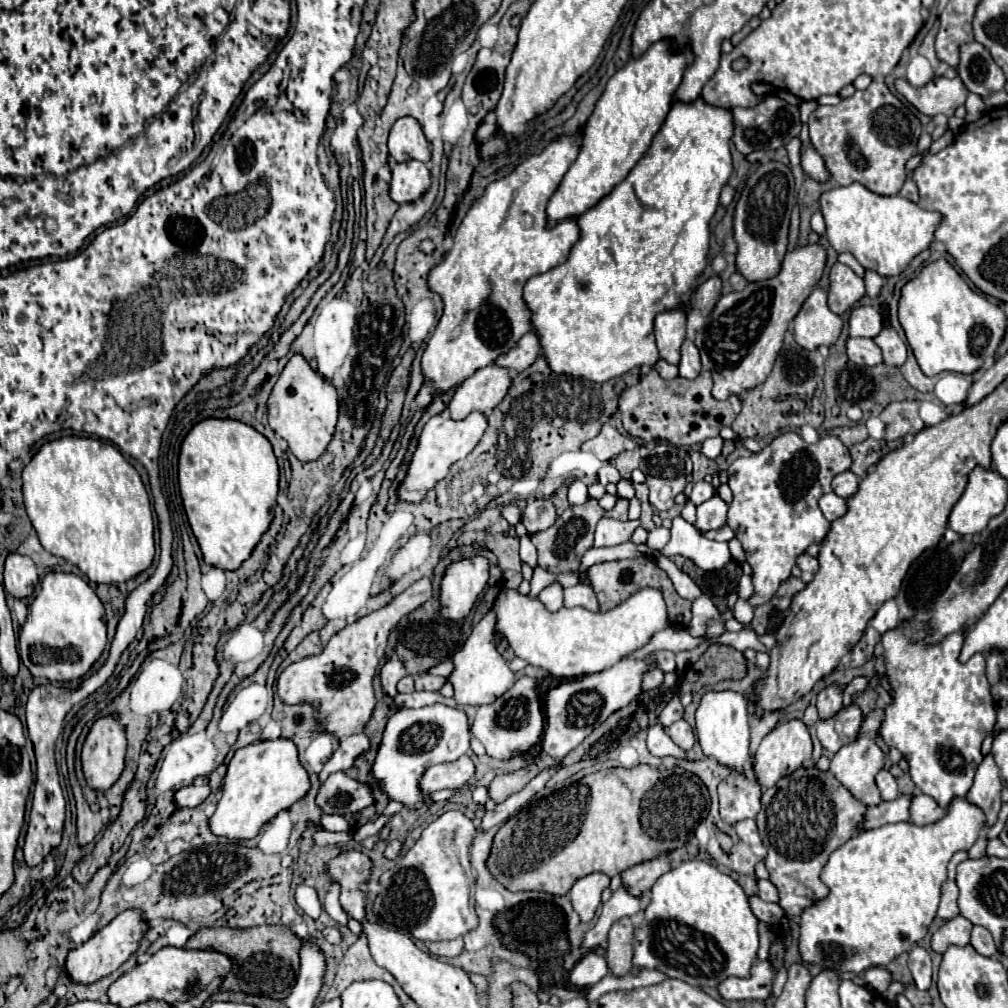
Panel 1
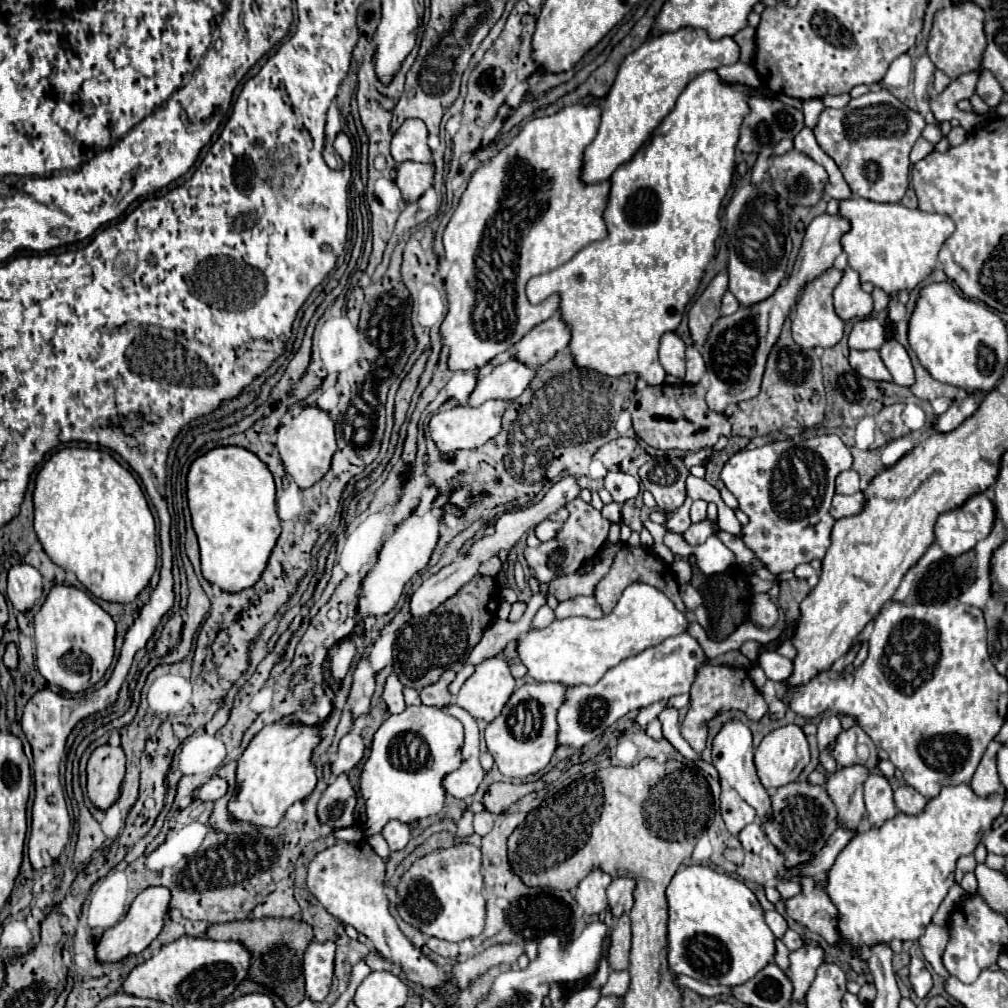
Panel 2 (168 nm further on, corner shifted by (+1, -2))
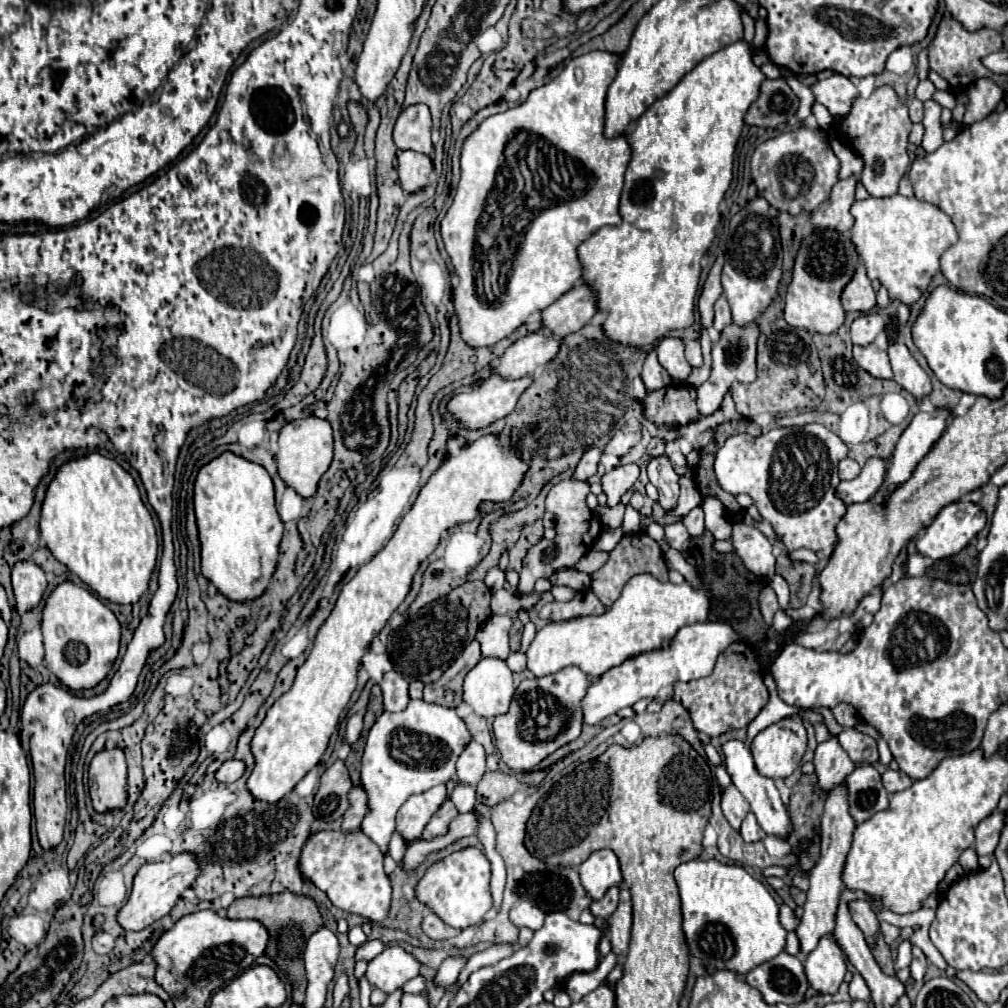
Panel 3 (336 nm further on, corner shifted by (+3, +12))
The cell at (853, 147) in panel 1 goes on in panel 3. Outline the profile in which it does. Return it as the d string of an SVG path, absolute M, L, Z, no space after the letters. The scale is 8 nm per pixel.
M879 87L869 99L857 99L847 119L835 117L835 129L845 137L847 145L865 159L861 183L871 197L891 197L897 193L897 185L909 167L907 137L911 131L911 119L907 105L899 101L891 87Z

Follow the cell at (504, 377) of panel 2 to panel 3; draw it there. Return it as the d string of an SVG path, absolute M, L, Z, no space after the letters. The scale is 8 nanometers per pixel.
M545 331L531 333L515 341L501 357L499 367L495 367L493 371L505 379L529 377L535 373L537 367L547 365L557 355L559 347L561 347L559 337Z

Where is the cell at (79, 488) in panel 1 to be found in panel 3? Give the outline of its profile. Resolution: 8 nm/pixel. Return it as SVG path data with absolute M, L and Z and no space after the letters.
M89 453L65 463L47 489L39 525L53 557L101 599L135 605L147 591L157 563L157 531L133 477L113 459Z

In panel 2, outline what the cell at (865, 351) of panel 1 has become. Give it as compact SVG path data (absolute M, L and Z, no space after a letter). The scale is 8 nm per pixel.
M851 349L849 363L859 375L863 375L867 379L891 381L891 375L879 357L879 351L855 351L855 349Z

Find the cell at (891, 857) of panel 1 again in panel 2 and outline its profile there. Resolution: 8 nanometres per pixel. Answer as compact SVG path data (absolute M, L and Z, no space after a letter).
M969 785L943 787L941 793L939 793L939 797L935 797L935 799L931 799L931 801L927 803L927 809L925 809L923 815L909 817L909 815L905 815L905 813L899 813L899 815L895 815L893 819L887 819L887 823L883 823L881 827L871 827L871 829L867 829L867 831L857 833L857 835L847 843L847 847L837 855L833 867L829 869L829 877L827 877L827 885L825 885L825 891L827 891L829 899L833 901L833 905L835 905L837 911L839 911L839 925L837 925L837 931L839 931L839 937L841 937L841 939L839 939L837 947L841 947L843 951L853 951L853 949L873 947L875 943L891 943L893 939L899 939L899 941L917 941L917 939L923 935L925 927L931 923L931 917L933 917L933 913L937 911L937 907L941 905L941 901L945 899L949 887L955 883L955 863L957 863L957 859L959 859L961 855L969 855L969 853L975 851L977 843L981 841L981 835L985 835L985 833L991 829L993 819L1001 813L1003 799L1005 799L1005 795L1001 795L1001 793L995 793L995 795L991 795L991 797L977 797Z

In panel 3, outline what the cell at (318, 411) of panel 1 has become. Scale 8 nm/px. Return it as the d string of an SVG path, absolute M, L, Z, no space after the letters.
M305 417L301 421L287 423L279 431L279 451L277 451L277 469L279 477L301 497L313 497L317 483L323 473L329 469L333 459L333 431L327 419Z

